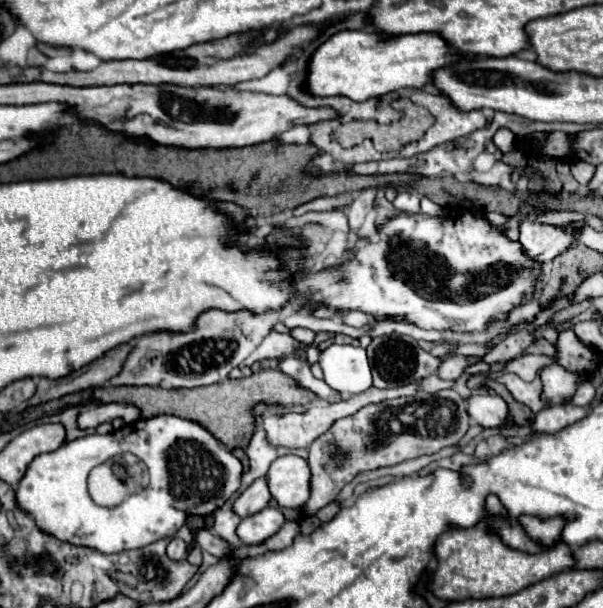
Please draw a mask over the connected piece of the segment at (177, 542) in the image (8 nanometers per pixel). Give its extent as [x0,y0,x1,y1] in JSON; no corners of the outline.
[166,538,188,562]

